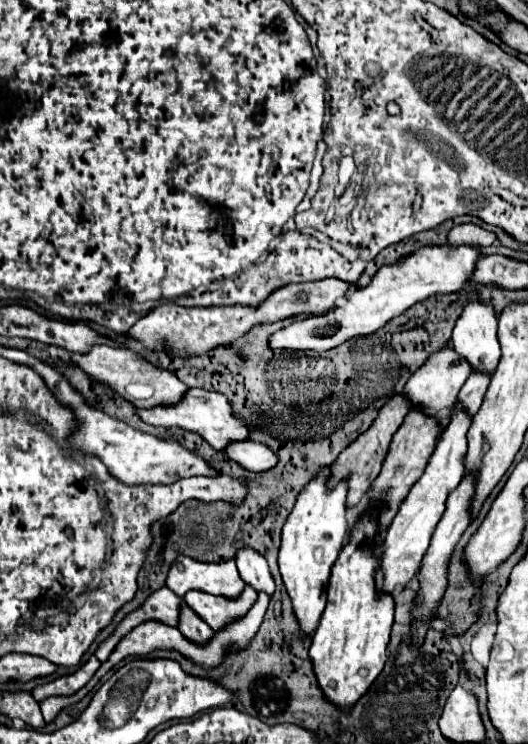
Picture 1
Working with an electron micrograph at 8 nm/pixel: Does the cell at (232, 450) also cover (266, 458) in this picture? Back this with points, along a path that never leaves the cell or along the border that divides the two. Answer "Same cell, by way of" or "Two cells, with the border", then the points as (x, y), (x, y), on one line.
Same cell, by way of (249, 457)

